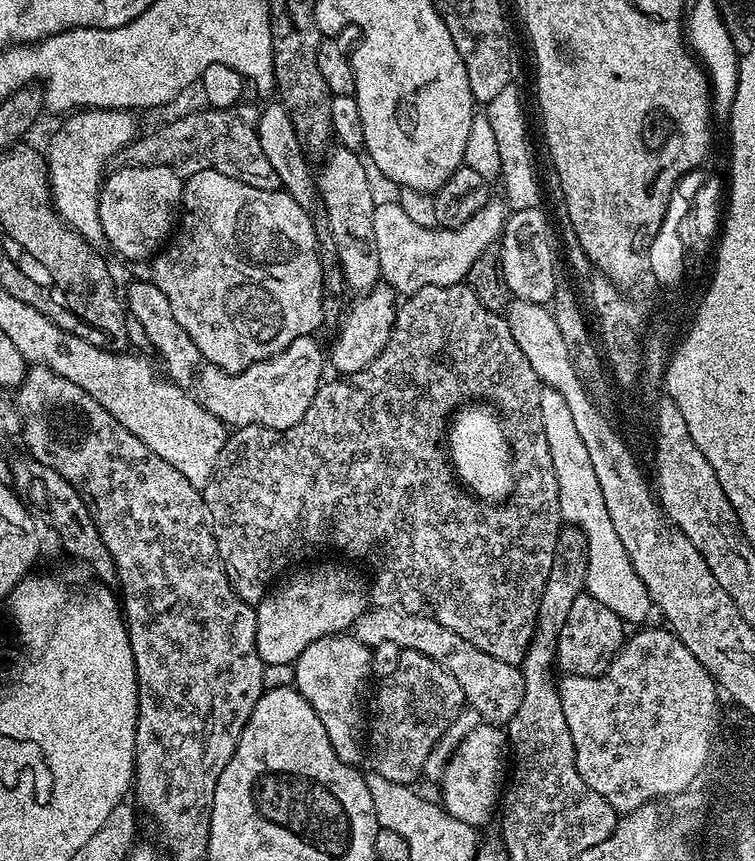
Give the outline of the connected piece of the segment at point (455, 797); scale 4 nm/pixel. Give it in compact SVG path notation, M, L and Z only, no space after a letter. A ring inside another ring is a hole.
M477 723L477 728L472 728L457 743L456 751L448 760L443 774L438 781L440 787L439 803L445 812L448 812L458 820L458 822L466 822L471 828L477 830L483 829L483 824L493 823L494 817L497 815L498 809L502 804L502 793L506 788L506 761L509 759L510 745L503 727L494 724Z

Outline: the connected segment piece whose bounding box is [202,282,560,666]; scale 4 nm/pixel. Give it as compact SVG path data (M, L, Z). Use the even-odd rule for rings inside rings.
M467 283L426 286L422 290L411 293L405 300L408 301L405 304L403 301L396 309L394 330L382 354L378 354L378 358L374 358L374 362L370 362L370 366L362 370L341 375L336 378L340 380L332 380L329 384L328 381L321 383L320 389L314 394L314 402L310 402L310 410L306 410L306 414L297 424L281 429L259 428L257 424L251 424L245 428L235 429L225 439L222 454L218 454L218 462L214 466L214 474L207 486L202 489L212 536L216 539L216 549L220 561L224 563L230 586L238 594L238 598L242 598L242 602L253 606L268 595L270 585L277 579L275 576L279 572L287 573L293 566L304 562L299 560L304 560L315 552L341 552L345 556L341 557L348 562L365 560L369 570L372 571L370 600L375 607L401 607L406 612L419 612L421 616L432 616L440 620L442 626L454 630L454 634L462 634L462 638L478 646L478 650L507 664L520 666L524 663L524 654L528 649L540 610L540 595L548 581L552 563L556 560L558 535L556 524L558 525L560 495L558 478L554 474L554 462L550 458L550 446L546 446L546 430L542 426L542 394L545 389L541 385L538 374L534 374L534 366L530 366L526 354L522 354L518 342L514 342L507 319L501 313L492 312L486 306L482 306L482 302L478 302L474 290L468 287ZM480 400L489 400L493 404L489 405L501 417L506 418L506 435L511 441L514 468L518 473L514 480L512 495L503 502L497 503L500 504L497 508L494 506L495 503L481 502L475 495L469 494L461 487L452 471L449 457L442 447L453 413L465 402L484 402Z

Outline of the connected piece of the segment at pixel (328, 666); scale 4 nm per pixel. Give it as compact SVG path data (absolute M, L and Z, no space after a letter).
M352 634L323 636L302 650L300 657L294 661L294 667L294 687L318 714L330 738L330 746L334 746L334 754L344 764L359 765L360 755L363 757L366 752L366 744L362 739L366 732L364 687L368 680L373 679L372 649L358 642Z

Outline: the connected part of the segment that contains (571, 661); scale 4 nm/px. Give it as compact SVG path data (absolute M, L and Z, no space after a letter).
M582 594L574 598L570 614L556 639L556 664L561 673L569 676L600 676L616 659L626 639L625 621L614 610L602 606L593 596Z

